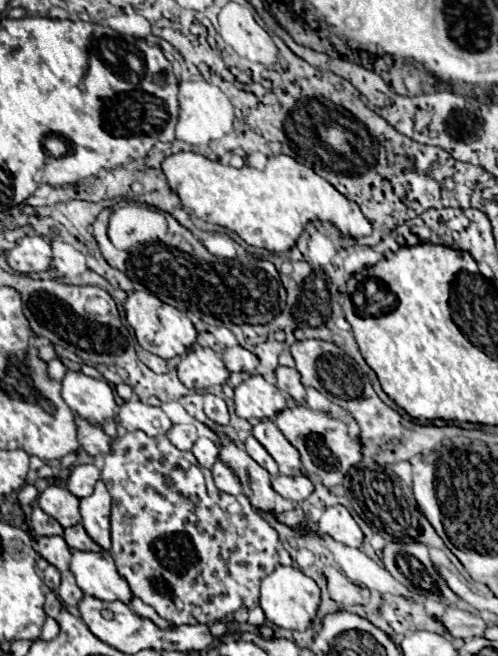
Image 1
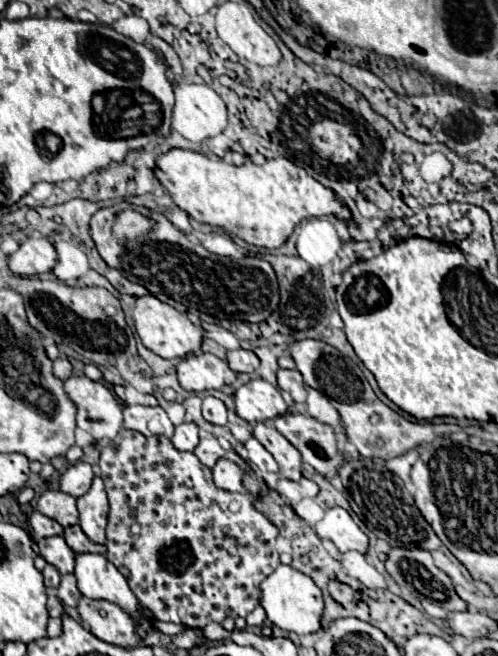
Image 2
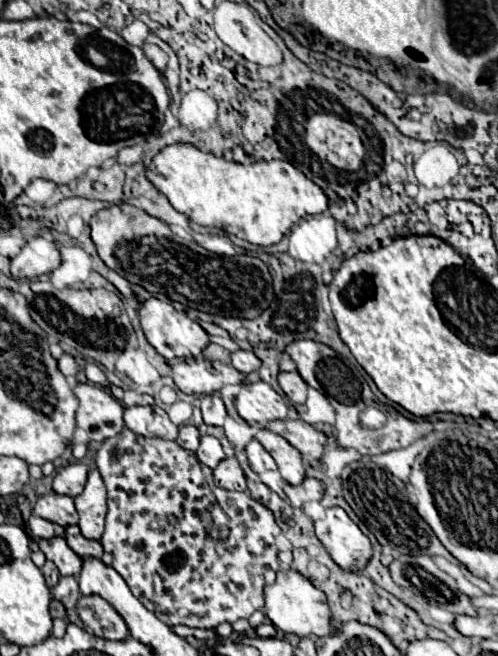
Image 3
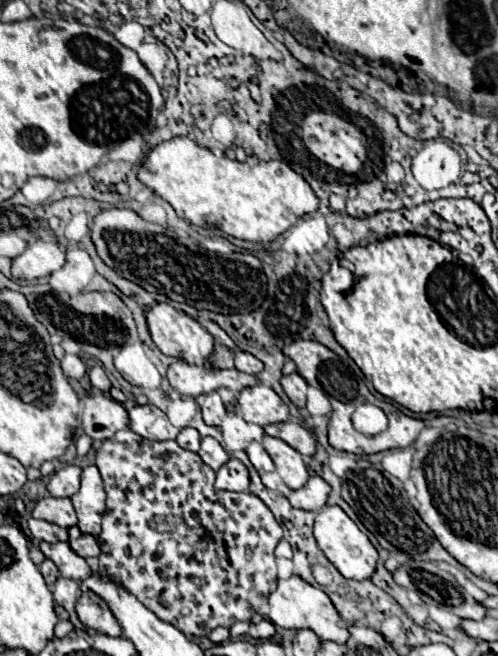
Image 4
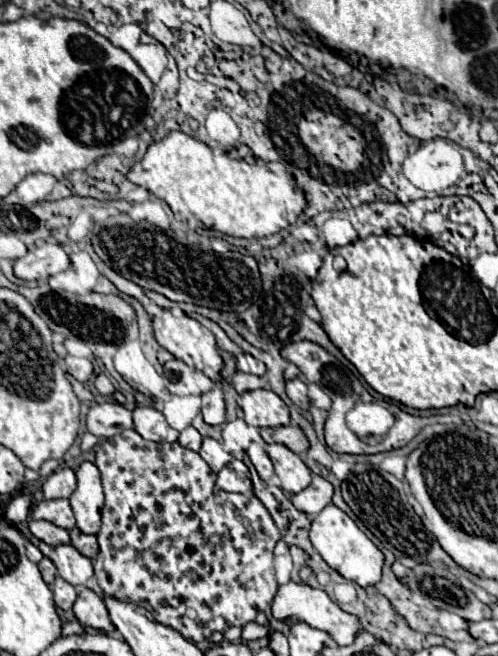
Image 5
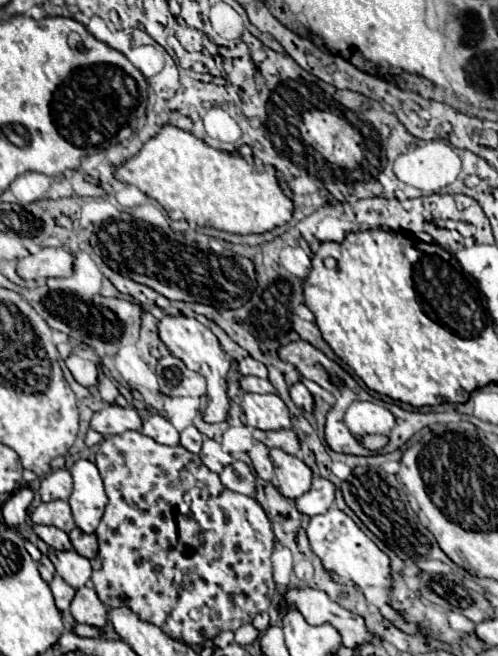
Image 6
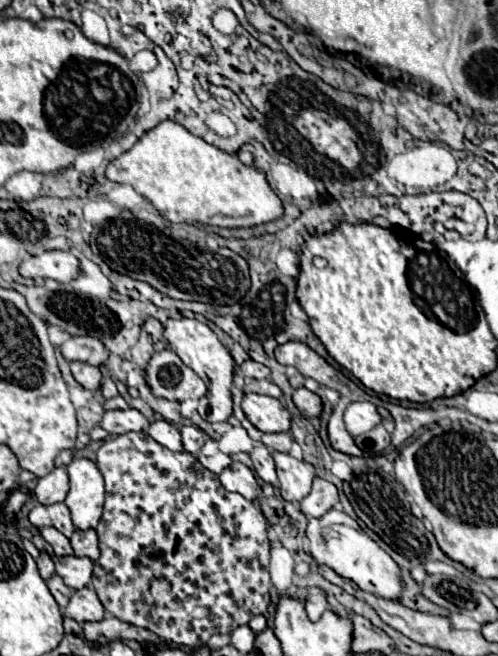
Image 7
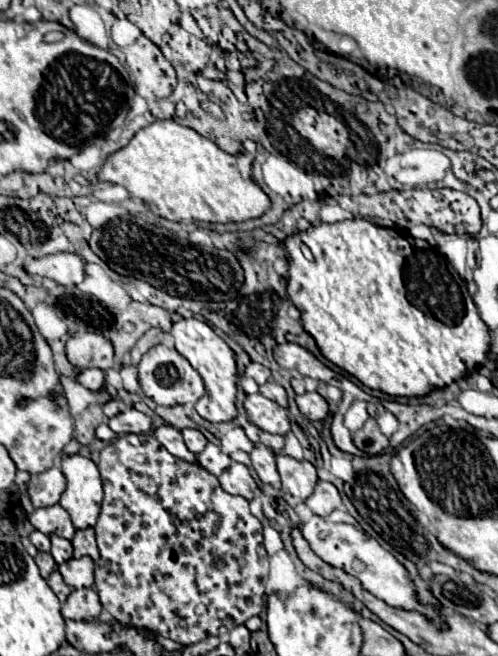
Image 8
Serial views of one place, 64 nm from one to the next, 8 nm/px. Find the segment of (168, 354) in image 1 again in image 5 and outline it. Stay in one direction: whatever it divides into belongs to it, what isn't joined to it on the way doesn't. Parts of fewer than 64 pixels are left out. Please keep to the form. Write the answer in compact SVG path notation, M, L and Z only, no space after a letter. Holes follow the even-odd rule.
M164 310L162 316L154 316L152 318L152 328L154 328L154 336L156 336L156 342L168 350L170 354L174 354L174 358L186 362L188 366L194 366L196 370L202 370L206 376L210 378L220 378L220 370L222 370L222 358L218 354L218 348L216 348L216 340L214 340L214 334L204 328L200 322L192 320L190 316L174 316L170 310Z

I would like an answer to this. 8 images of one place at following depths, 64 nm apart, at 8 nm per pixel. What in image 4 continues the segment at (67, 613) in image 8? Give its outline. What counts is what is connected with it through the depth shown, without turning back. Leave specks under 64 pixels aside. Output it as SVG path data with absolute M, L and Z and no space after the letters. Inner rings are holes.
M84 592L80 596L80 600L76 602L76 614L80 622L90 630L114 638L122 636L120 624L116 624L116 618L112 616L108 604L104 604L104 600L100 600L100 596L96 596L94 592Z

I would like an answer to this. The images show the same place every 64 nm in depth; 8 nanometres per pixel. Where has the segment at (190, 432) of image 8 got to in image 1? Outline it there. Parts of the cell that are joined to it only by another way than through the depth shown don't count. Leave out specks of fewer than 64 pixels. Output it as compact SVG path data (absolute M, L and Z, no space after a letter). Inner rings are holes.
M174 424L170 430L168 430L168 440L180 448L180 450L190 450L192 444L196 442L198 434L196 434L196 428L192 424Z

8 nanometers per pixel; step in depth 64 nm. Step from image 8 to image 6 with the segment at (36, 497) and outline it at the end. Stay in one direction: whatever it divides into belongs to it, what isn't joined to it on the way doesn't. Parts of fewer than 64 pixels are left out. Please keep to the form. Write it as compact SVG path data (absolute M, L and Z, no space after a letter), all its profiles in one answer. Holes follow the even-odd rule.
M66 468L54 470L50 474L46 474L46 478L42 478L42 486L40 486L40 496L44 502L50 500L66 500L72 494L72 474Z

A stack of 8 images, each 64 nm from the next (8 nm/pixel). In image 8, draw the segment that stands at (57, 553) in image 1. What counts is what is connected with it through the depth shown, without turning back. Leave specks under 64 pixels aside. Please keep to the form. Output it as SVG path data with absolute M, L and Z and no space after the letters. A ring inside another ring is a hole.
M88 556L82 558L72 558L64 564L58 566L58 572L62 574L64 582L70 588L84 588L84 586L92 586L94 584L94 562Z

